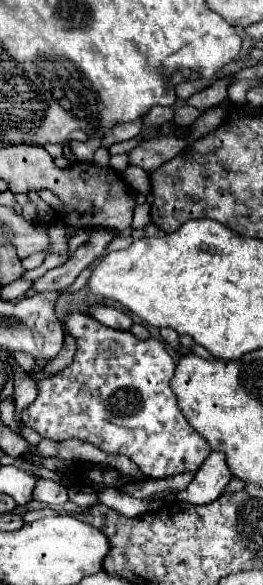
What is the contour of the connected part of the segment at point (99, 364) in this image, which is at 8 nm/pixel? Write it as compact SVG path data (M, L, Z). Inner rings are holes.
M71 313L63 325L65 333L77 339L73 365L53 377L39 375L43 365L31 369L29 375L39 379L39 395L23 411L23 423L53 441L81 439L105 453L121 453L153 479L195 473L211 447L193 431L177 405L169 385L175 361L165 345L157 339L139 341L133 333L105 329L81 313Z

